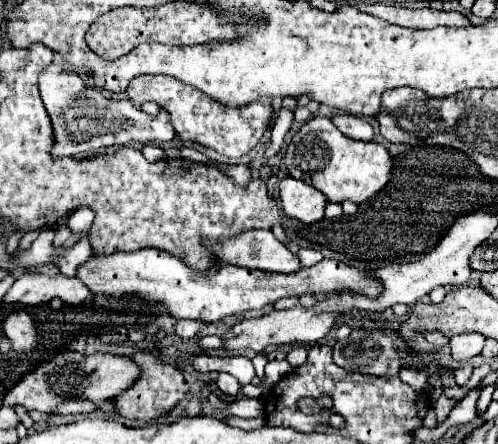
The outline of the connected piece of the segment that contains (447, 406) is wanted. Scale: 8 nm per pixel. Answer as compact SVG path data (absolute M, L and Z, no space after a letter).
M441 396L438 398L434 404L433 409L435 411L437 420L439 424L443 424L445 420L447 420L447 416L449 416L449 412L453 409L453 402L449 400L449 398L445 398L445 396Z

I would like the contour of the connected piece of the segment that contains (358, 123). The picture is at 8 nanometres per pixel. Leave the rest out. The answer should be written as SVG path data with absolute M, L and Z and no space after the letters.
M341 114L341 116L335 116L333 122L335 122L337 128L341 128L341 132L347 138L355 138L355 140L363 140L363 142L373 140L373 126L367 120L359 118L359 116L353 118L353 116Z

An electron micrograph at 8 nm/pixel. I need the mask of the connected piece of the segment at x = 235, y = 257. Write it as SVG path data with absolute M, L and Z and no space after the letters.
M251 230L239 240L227 240L219 246L223 262L239 264L245 268L259 268L265 272L297 272L301 260L285 244L281 244L271 230Z

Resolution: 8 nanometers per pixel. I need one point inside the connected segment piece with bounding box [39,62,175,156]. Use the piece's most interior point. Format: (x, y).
(84, 121)

